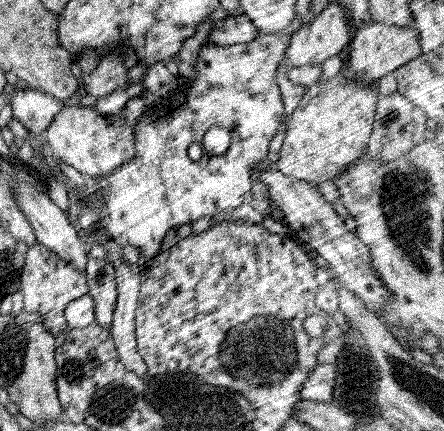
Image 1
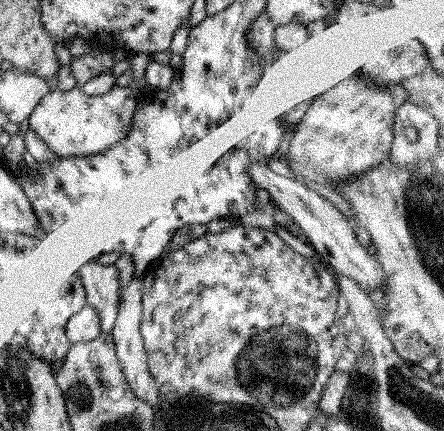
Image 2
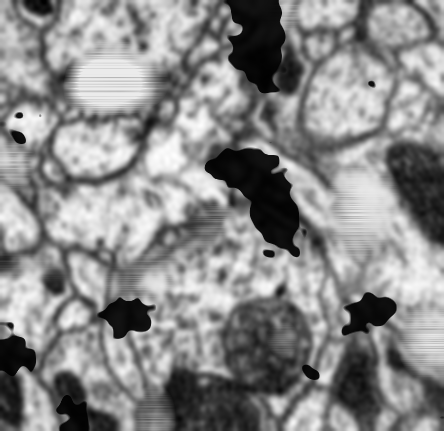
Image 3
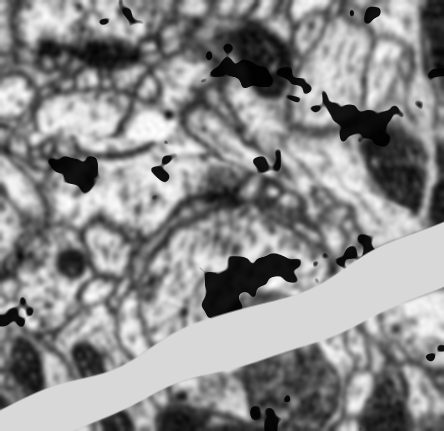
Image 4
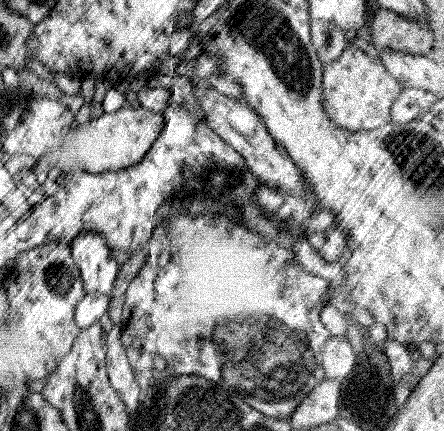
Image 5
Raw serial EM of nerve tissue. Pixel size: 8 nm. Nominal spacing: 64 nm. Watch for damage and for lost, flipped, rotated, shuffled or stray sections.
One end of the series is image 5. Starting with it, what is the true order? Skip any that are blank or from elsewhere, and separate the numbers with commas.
5, 4, 3, 2, 1

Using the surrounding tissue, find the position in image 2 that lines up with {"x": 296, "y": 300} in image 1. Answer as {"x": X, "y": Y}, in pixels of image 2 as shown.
{"x": 319, "y": 317}

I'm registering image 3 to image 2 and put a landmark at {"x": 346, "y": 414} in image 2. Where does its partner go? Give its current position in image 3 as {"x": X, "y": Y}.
{"x": 338, "y": 391}

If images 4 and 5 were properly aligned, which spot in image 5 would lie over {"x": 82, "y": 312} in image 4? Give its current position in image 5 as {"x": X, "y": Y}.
{"x": 73, "y": 341}

